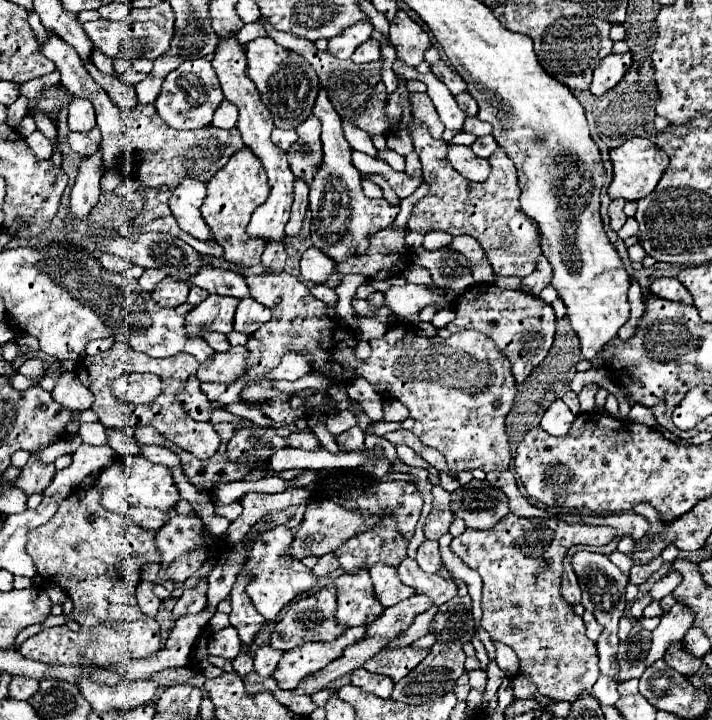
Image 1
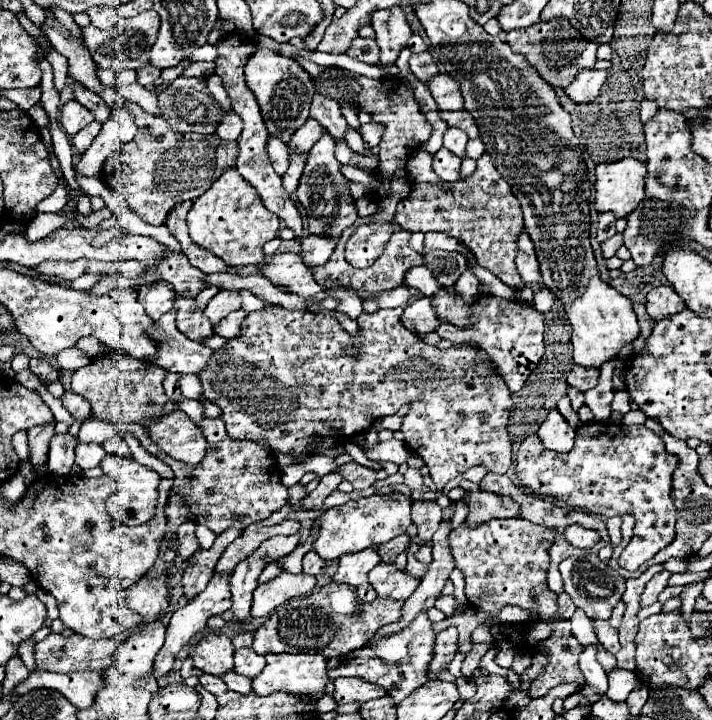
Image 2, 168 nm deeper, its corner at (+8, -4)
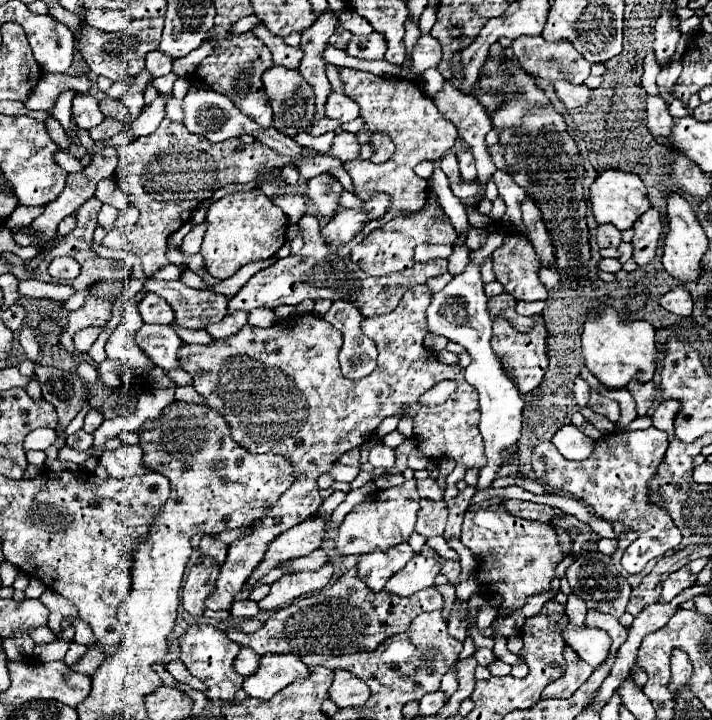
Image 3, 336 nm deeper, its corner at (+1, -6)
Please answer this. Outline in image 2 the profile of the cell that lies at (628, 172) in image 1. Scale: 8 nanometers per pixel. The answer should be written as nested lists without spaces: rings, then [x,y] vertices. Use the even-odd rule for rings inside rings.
[[[635,158],[597,164],[595,208],[613,212],[617,218],[631,214],[645,198],[647,164]]]

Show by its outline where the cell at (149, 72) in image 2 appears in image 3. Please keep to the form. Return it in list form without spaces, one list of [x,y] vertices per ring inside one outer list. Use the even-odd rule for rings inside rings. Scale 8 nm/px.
[[[152,50],[148,56],[146,56],[146,68],[156,76],[164,76],[164,74],[170,74],[172,72],[172,62],[174,58],[162,54],[160,50]]]

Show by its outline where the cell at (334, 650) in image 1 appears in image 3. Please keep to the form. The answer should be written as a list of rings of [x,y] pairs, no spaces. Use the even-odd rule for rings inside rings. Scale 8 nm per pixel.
[[[264,654],[260,668],[246,676],[242,688],[250,698],[270,700],[276,692],[298,678],[306,678],[308,666],[296,654]]]

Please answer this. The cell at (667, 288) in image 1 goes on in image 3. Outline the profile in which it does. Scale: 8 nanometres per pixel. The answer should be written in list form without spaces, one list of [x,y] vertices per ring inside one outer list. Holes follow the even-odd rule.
[[[676,286],[660,298],[660,306],[676,316],[690,316],[694,302],[690,298],[690,292],[684,286]]]

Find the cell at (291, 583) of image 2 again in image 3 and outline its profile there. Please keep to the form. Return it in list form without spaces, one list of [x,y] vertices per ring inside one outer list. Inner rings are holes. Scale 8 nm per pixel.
[[[326,562],[318,570],[306,570],[306,572],[294,572],[294,574],[284,574],[280,580],[272,584],[270,594],[258,602],[260,610],[278,610],[282,606],[288,606],[294,598],[322,590],[334,574],[334,568],[330,562]]]

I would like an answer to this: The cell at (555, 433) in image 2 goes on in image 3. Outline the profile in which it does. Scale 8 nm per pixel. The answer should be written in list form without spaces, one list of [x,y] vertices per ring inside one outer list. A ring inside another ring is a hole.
[[[568,424],[568,426],[562,426],[554,438],[552,438],[552,444],[558,448],[558,452],[568,458],[568,460],[586,460],[592,450],[594,450],[594,440],[584,436],[576,426]]]

